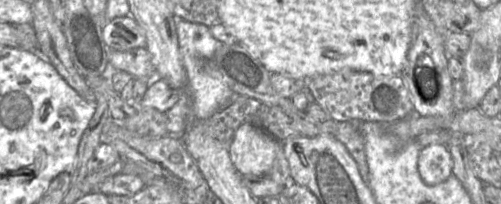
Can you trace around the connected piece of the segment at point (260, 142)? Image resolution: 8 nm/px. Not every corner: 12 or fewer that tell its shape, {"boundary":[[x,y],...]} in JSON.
{"boundary":[[244,123],[229,155],[241,175],[267,176],[281,143]]}

